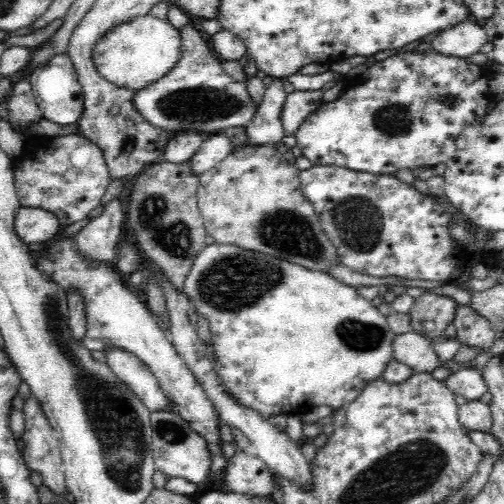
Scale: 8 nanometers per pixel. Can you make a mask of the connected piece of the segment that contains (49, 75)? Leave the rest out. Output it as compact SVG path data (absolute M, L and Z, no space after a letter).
M67 53L57 54L48 61L46 66L36 68L28 76L28 79L31 82L37 105L40 107L44 118L48 118L54 124L68 126L77 122L82 116L83 88L77 79L73 62Z

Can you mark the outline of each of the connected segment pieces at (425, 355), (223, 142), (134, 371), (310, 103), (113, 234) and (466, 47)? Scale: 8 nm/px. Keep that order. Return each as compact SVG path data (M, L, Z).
M414 332L395 336L393 358L409 366L414 373L432 372L439 362L431 339Z
M223 133L207 136L189 160L190 173L199 178L204 171L214 168L223 158L232 153L232 146L230 139Z
M108 350L107 364L120 381L134 391L137 398L154 412L166 412L170 400L160 388L155 374L138 357L124 350Z
M300 90L286 95L282 110L280 110L280 122L286 136L292 135L310 112L314 112L324 102L324 92L320 90Z
M112 196L104 205L102 214L91 219L89 224L75 235L78 252L86 258L101 260L113 265L117 255L118 237L125 224L125 209L121 198Z
M470 20L440 31L430 42L430 48L441 55L467 58L476 54L488 42L487 30L482 23Z

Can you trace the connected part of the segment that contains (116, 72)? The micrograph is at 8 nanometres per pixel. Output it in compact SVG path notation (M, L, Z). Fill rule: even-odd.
M148 14L122 23L102 35L92 46L95 70L117 87L144 89L164 77L181 57L181 33L165 19Z

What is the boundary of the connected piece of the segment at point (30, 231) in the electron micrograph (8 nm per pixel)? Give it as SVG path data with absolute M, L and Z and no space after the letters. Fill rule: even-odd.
M20 205L14 214L13 227L22 242L28 245L50 240L62 226L51 212Z

